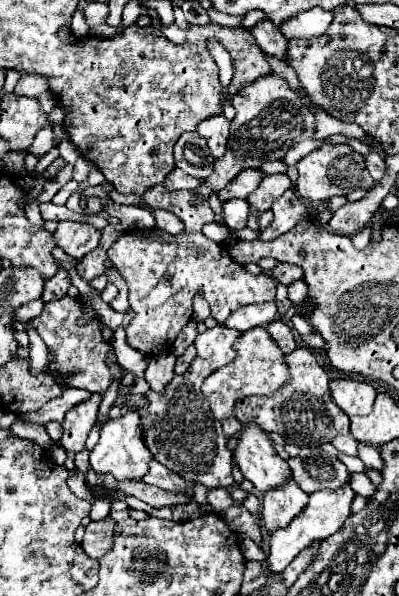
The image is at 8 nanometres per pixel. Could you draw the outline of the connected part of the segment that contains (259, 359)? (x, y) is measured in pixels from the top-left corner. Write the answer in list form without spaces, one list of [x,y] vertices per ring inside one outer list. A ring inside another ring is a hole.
[[[254,327],[242,333],[242,339],[238,339],[238,359],[234,359],[234,363],[206,377],[206,381],[202,383],[202,393],[210,403],[210,411],[214,419],[224,421],[234,417],[236,403],[240,399],[252,395],[260,395],[260,397],[274,395],[288,381],[290,381],[290,367],[286,363],[284,351],[278,347],[278,343],[270,337],[270,333],[264,327]]]

